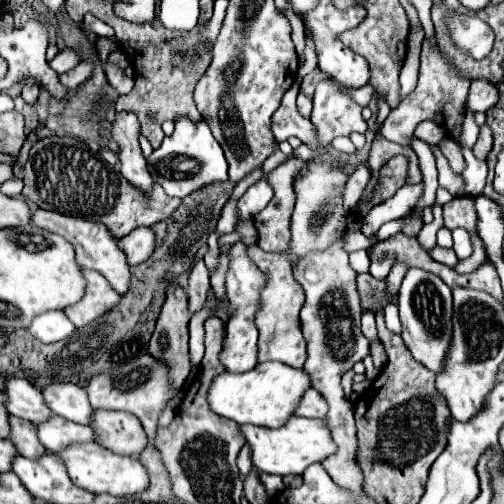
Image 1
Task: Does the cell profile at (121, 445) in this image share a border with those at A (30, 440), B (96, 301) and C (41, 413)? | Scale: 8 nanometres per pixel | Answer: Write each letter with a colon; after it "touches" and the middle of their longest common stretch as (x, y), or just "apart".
A: apart
B: apart
C: apart

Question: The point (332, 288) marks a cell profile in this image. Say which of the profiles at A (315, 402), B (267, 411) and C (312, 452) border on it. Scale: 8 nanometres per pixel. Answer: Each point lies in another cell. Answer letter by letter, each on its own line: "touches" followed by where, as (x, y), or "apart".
A: touches (323, 399)
B: touches (308, 376)
C: touches (331, 439)

